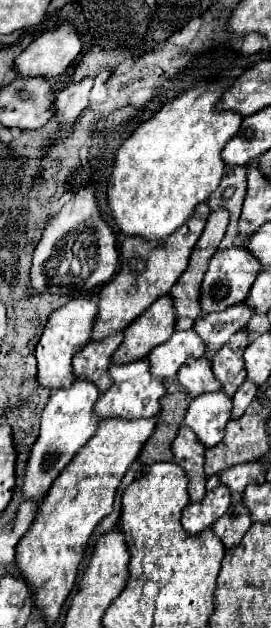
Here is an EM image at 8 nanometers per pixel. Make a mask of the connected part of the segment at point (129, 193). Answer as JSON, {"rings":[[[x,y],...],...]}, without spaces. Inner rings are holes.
{"rings":[[[204,83],[194,85],[182,95],[162,103],[162,107],[144,121],[118,149],[112,175],[108,179],[108,205],[122,231],[122,235],[140,235],[144,239],[168,239],[186,219],[194,213],[196,205],[206,201],[210,193],[220,185],[224,173],[222,149],[236,135],[242,123],[242,115],[232,109],[220,109],[222,91],[210,89]]]}

